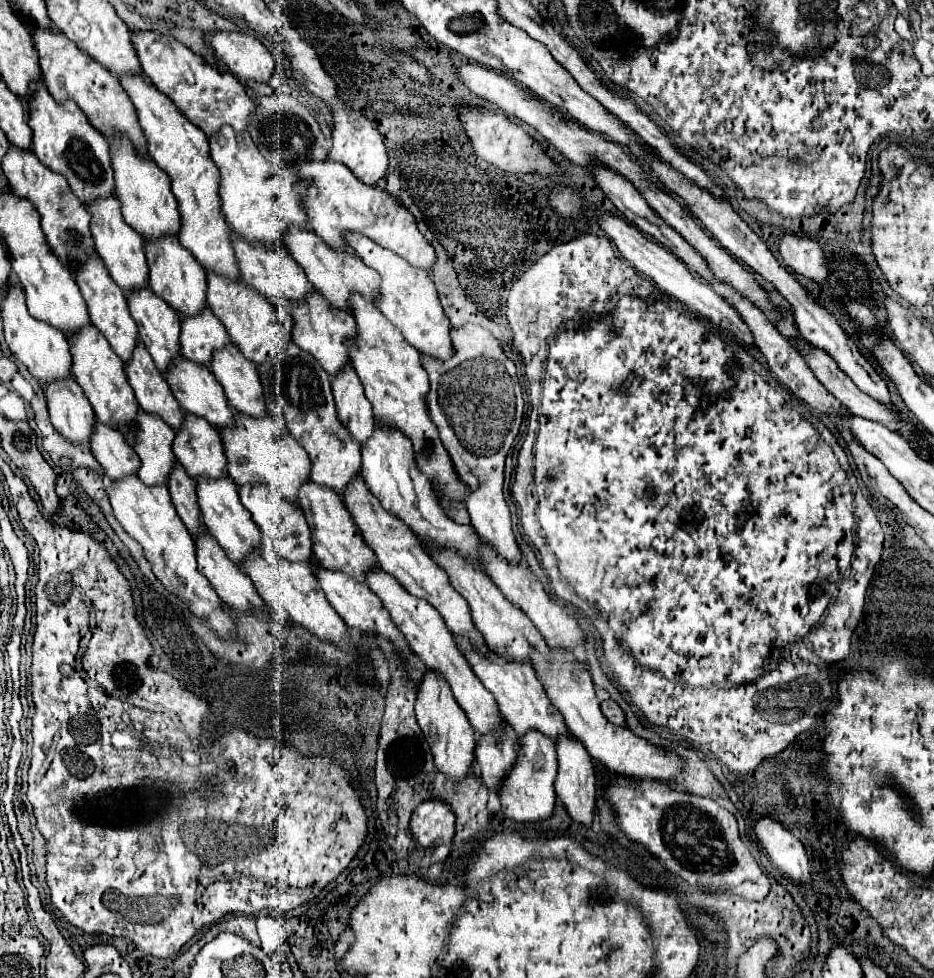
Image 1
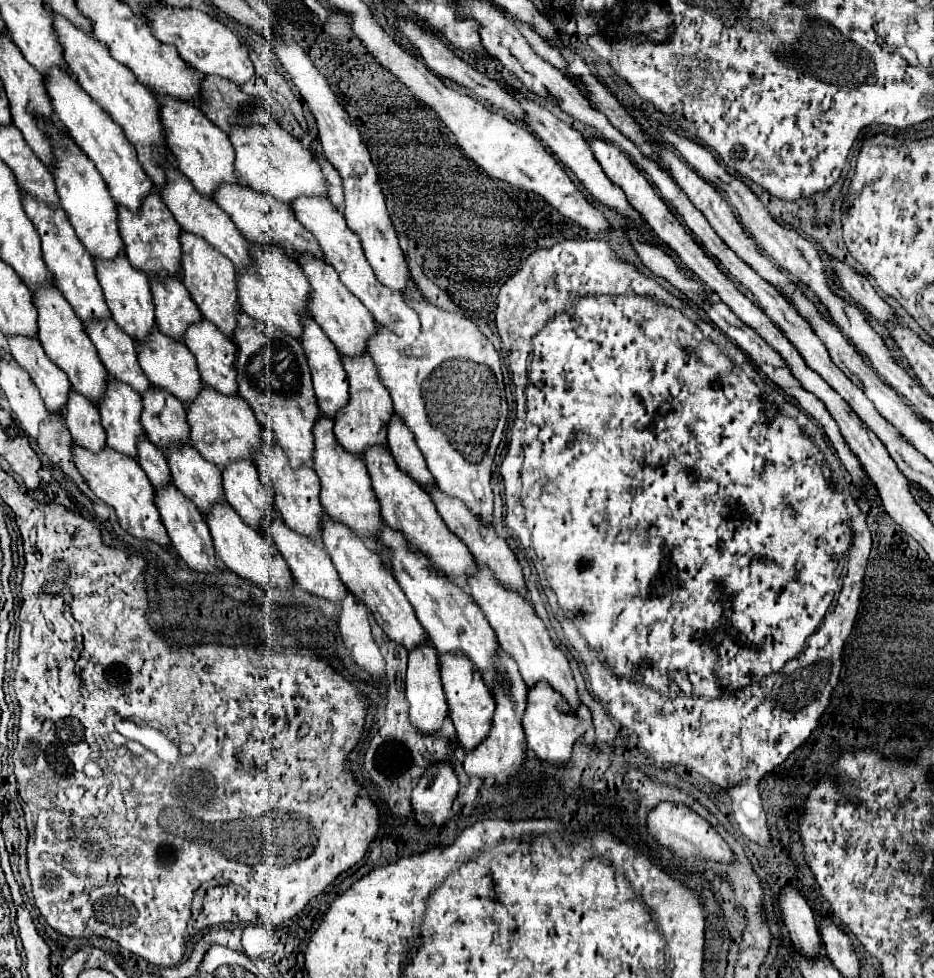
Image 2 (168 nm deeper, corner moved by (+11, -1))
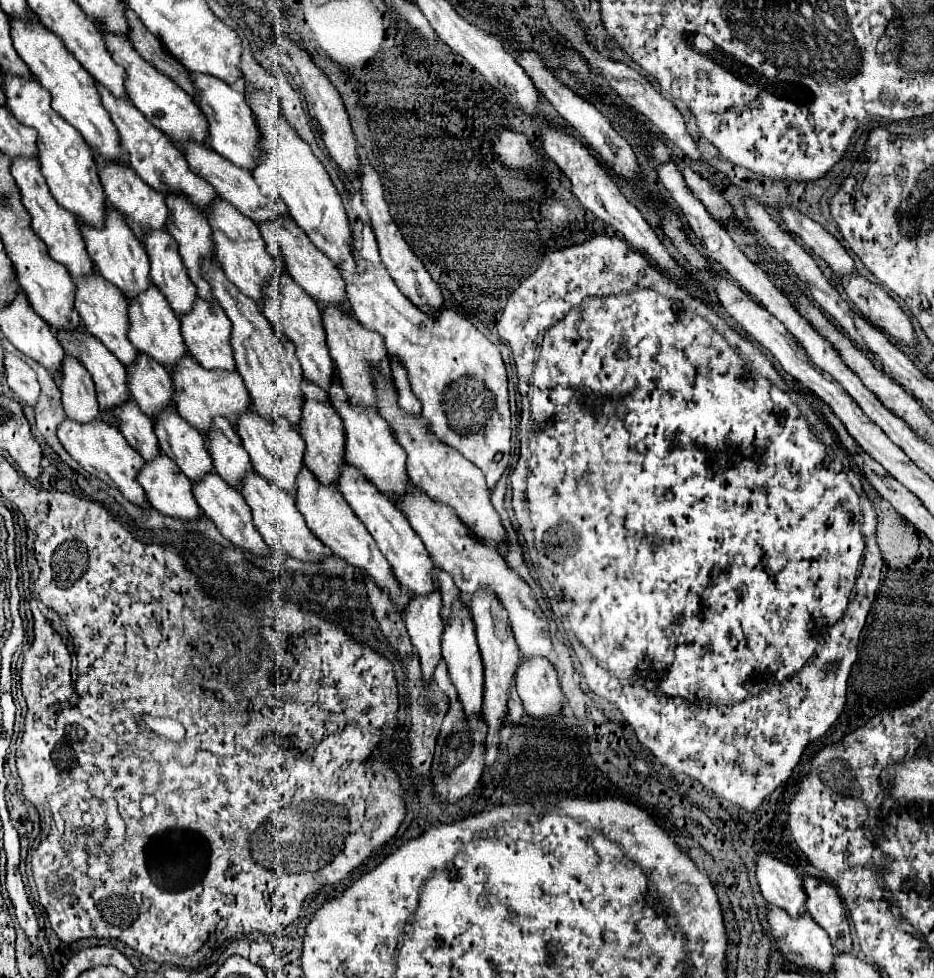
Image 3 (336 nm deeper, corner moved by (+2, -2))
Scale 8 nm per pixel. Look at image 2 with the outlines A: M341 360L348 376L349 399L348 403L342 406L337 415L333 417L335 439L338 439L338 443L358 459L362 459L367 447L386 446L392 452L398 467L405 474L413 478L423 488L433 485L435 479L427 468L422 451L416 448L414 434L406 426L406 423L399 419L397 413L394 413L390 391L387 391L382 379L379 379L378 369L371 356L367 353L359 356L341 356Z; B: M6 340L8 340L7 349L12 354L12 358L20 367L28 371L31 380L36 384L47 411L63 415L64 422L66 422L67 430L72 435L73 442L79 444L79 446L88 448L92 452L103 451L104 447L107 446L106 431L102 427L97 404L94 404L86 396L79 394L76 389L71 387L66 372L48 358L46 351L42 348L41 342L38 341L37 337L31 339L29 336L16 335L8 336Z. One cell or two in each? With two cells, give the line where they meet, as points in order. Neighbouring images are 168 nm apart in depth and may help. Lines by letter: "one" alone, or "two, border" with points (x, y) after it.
A: two, border (395, 413), (388, 420), (386, 427), (386, 445)
B: two, border (70, 386), (65, 399), (63, 414)

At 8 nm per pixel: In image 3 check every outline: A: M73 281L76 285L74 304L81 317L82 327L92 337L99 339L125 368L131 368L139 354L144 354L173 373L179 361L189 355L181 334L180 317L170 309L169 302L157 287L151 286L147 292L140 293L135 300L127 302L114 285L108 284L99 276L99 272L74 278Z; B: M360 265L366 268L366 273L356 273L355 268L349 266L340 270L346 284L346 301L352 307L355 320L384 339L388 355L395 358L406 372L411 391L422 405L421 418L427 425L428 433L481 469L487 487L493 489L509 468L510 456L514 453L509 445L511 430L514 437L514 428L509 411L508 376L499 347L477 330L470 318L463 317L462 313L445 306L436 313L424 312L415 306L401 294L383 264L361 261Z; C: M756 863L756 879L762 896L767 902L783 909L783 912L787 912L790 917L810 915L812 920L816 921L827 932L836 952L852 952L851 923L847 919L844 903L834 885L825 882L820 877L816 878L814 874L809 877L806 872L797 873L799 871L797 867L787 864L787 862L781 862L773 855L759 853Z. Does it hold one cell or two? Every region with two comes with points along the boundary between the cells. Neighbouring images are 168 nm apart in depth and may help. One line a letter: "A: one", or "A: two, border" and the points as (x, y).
A: two, border (128, 302), (127, 320), (129, 327), (127, 335), (130, 342), (140, 353)
B: one
C: two, border (803, 873), (802, 887), (806, 894), (806, 911), (808, 913)

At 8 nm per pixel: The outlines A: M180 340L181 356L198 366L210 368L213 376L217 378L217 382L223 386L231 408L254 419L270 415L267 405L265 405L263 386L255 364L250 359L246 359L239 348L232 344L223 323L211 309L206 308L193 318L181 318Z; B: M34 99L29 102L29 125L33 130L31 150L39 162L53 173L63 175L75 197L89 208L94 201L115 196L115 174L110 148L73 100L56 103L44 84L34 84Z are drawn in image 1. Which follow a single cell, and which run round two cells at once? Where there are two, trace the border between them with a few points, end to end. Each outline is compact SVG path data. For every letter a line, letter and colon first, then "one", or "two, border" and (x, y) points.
A: two, border (232, 344), (217, 350), (212, 355), (210, 368)
B: one

